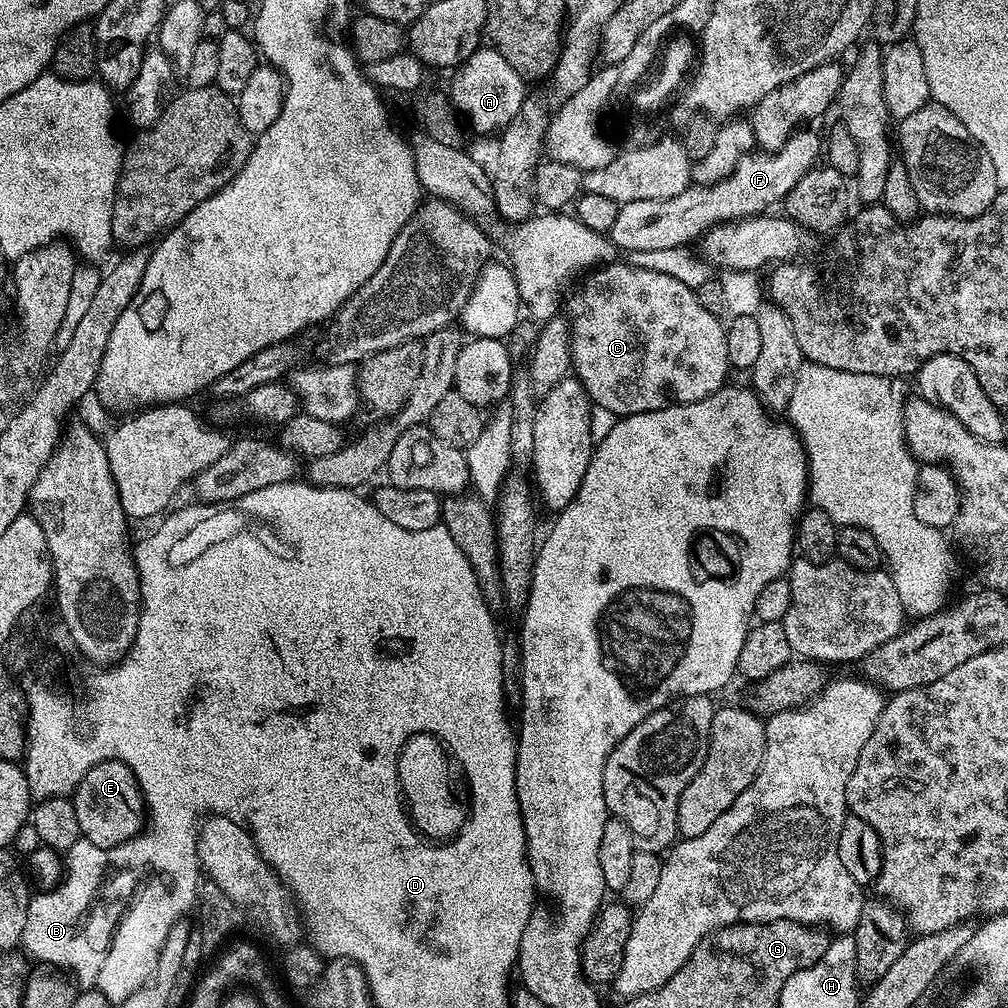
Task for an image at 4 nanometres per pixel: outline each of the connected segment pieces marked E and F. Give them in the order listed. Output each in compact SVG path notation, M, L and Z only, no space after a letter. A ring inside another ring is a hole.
M103 760L101 764L95 764L76 785L74 803L81 837L99 848L113 848L135 841L146 824L146 805L140 784L120 760Z
M797 129L778 152L748 152L737 162L727 178L714 184L691 184L682 194L670 199L639 199L621 205L608 237L622 252L662 250L685 247L694 238L722 223L761 215L768 206L781 203L817 163L822 140L816 133Z

